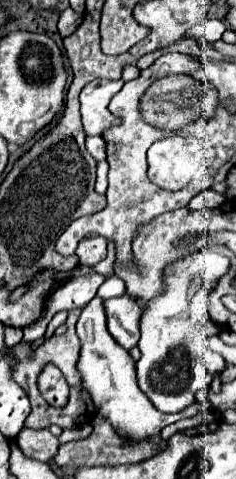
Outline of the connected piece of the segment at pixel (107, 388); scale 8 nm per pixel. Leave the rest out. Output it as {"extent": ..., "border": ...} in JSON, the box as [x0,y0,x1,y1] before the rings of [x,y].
{"extent":[77,296,199,444],"border":[[[95,296],[83,308],[79,322],[77,322],[77,336],[81,340],[81,356],[77,360],[77,372],[81,376],[81,386],[91,396],[91,400],[97,408],[97,414],[103,416],[123,440],[129,440],[129,444],[143,442],[155,434],[161,434],[161,430],[167,424],[173,424],[181,418],[190,418],[199,414],[199,402],[191,404],[189,408],[177,414],[157,412],[157,408],[151,404],[151,400],[143,394],[143,390],[137,384],[135,360],[109,334],[107,324],[105,324],[103,300],[99,296]]]}

